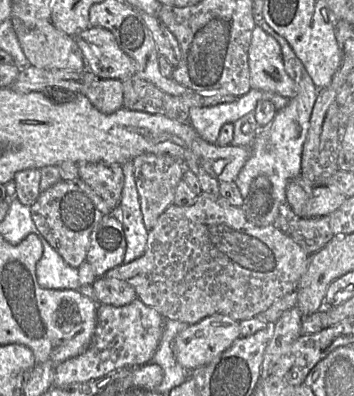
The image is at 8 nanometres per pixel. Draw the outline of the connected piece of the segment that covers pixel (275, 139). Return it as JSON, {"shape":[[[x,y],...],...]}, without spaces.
{"shape":[[[264,19],[257,22],[267,34],[271,35],[279,43],[284,70],[287,75],[295,82],[297,87],[296,95],[281,109],[276,111],[276,114],[271,123],[259,130],[259,126],[254,116],[254,112],[250,112],[236,123],[236,127],[241,127],[241,134],[247,134],[251,129],[256,132],[255,139],[251,147],[251,153],[246,163],[240,170],[235,179],[235,184],[243,198],[249,192],[252,181],[260,176],[266,176],[271,182],[275,199],[286,205],[286,186],[288,182],[296,178],[301,173],[301,157],[303,146],[307,137],[310,117],[318,96],[319,89],[315,86],[312,78],[306,71],[300,59],[296,56],[289,43],[281,35],[276,33]]]}

